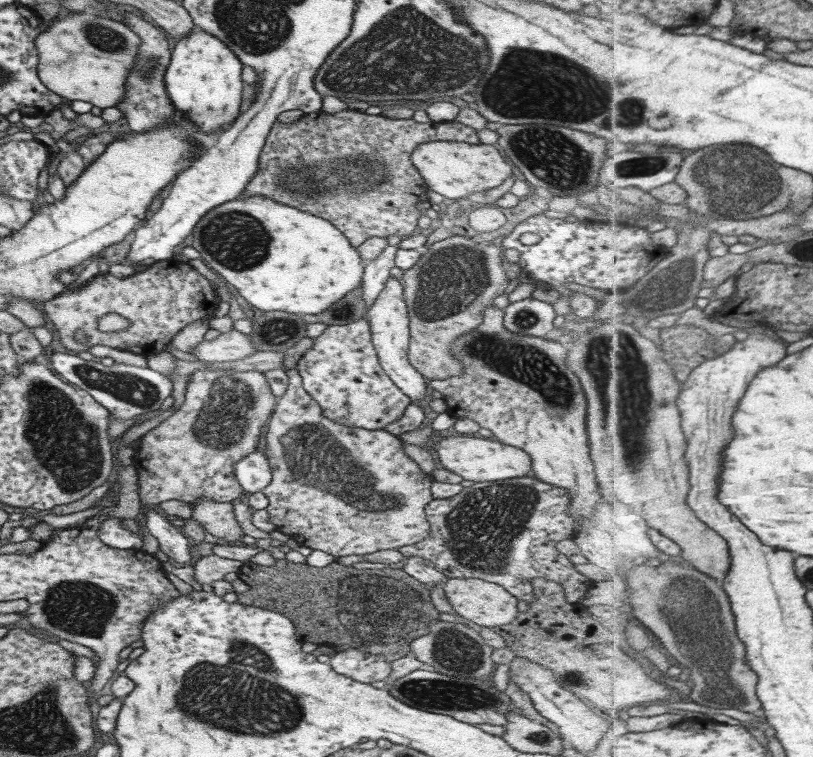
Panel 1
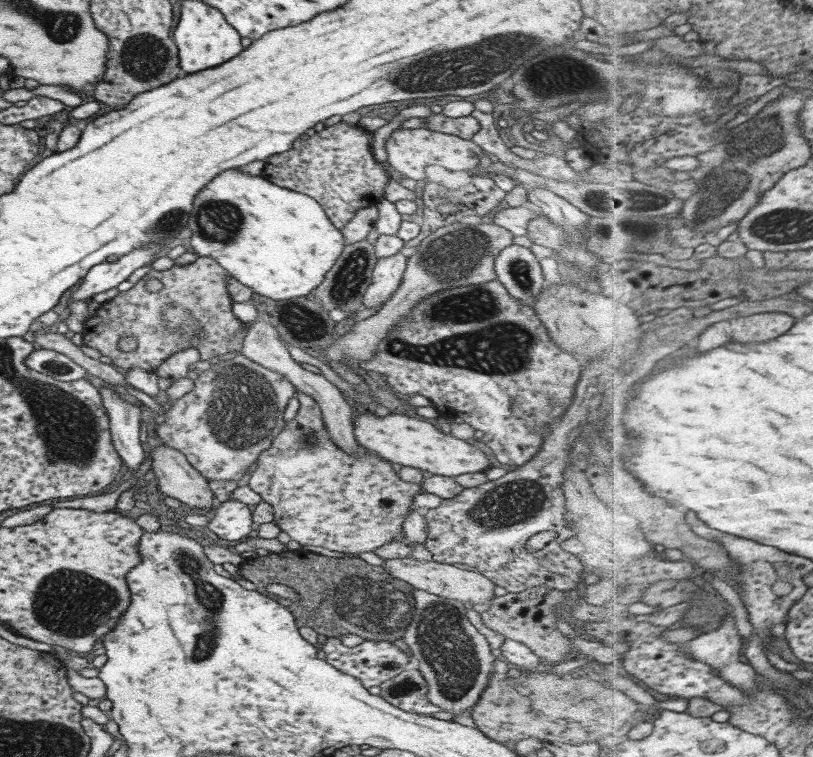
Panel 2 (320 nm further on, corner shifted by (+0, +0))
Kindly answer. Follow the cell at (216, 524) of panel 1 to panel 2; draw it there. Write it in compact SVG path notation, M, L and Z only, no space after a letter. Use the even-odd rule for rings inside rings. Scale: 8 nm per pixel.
M161 444L152 446L153 449L148 453L150 468L163 496L176 498L189 508L209 508L213 502L213 493L207 486L208 480L178 450Z

